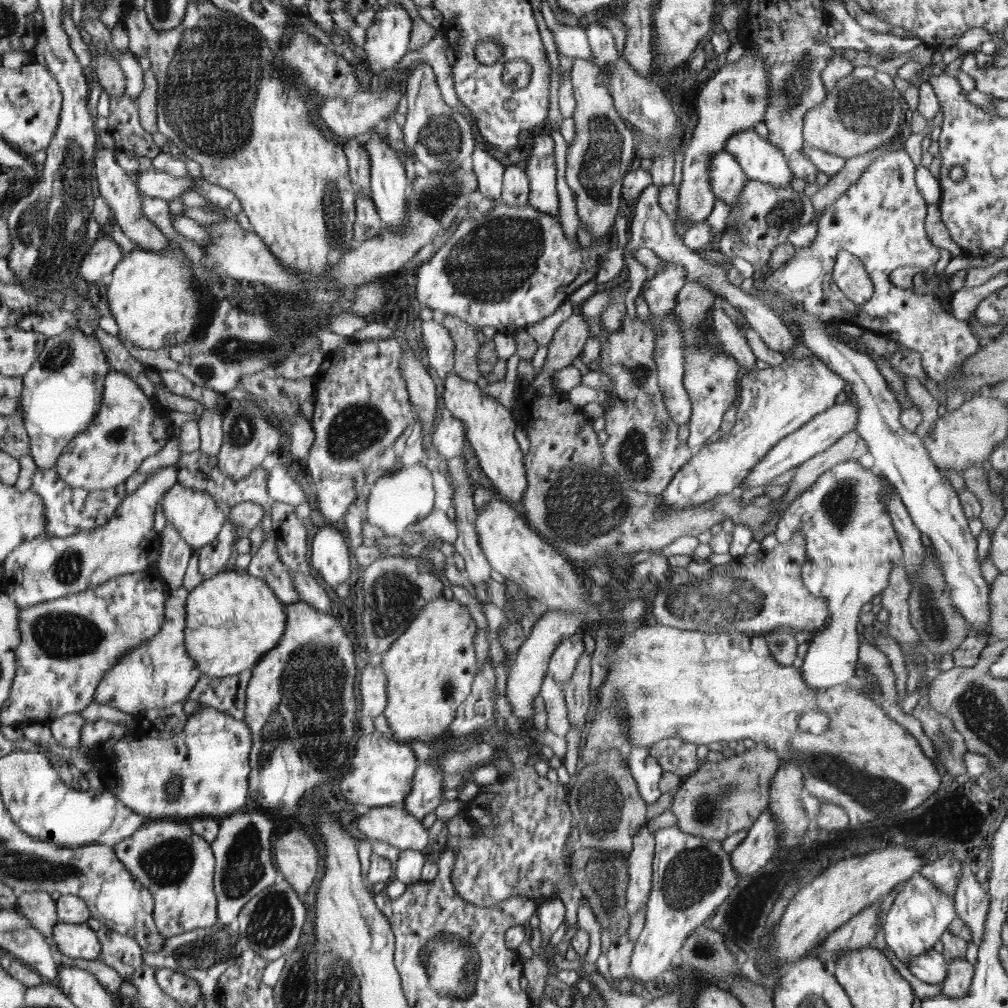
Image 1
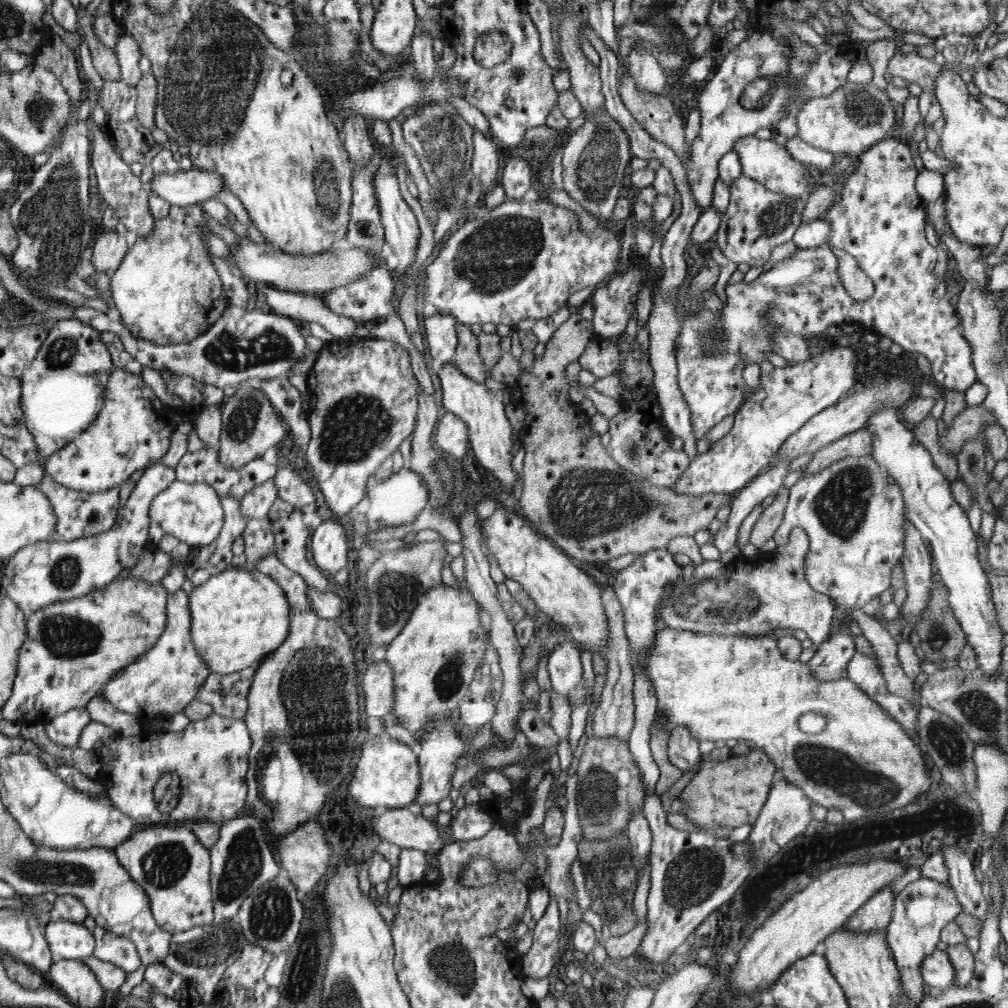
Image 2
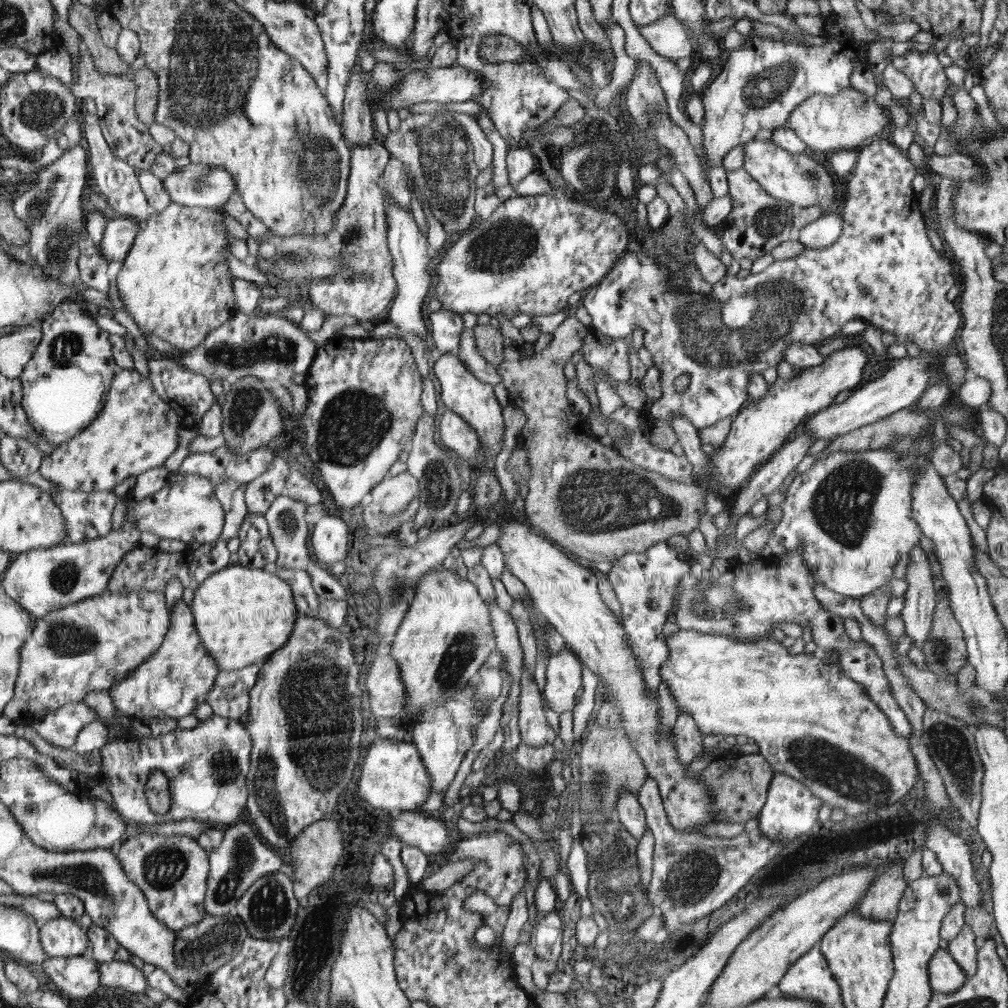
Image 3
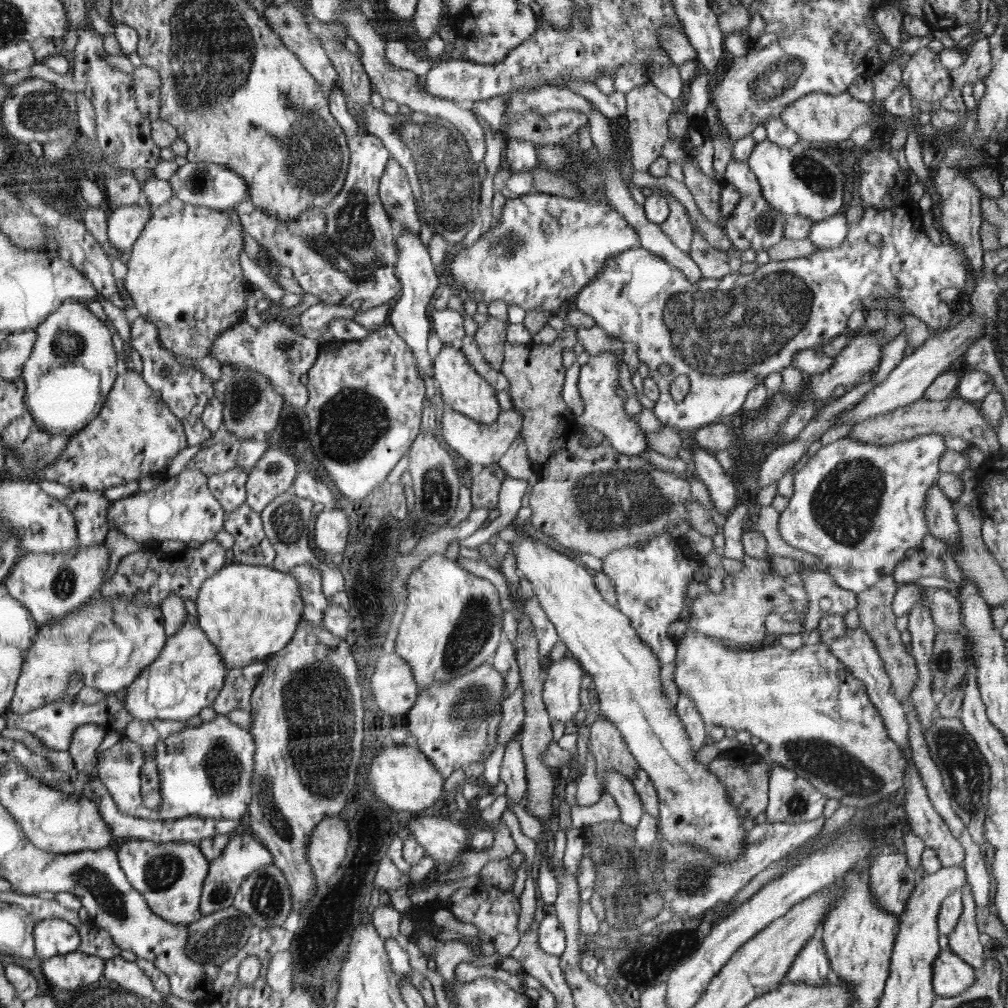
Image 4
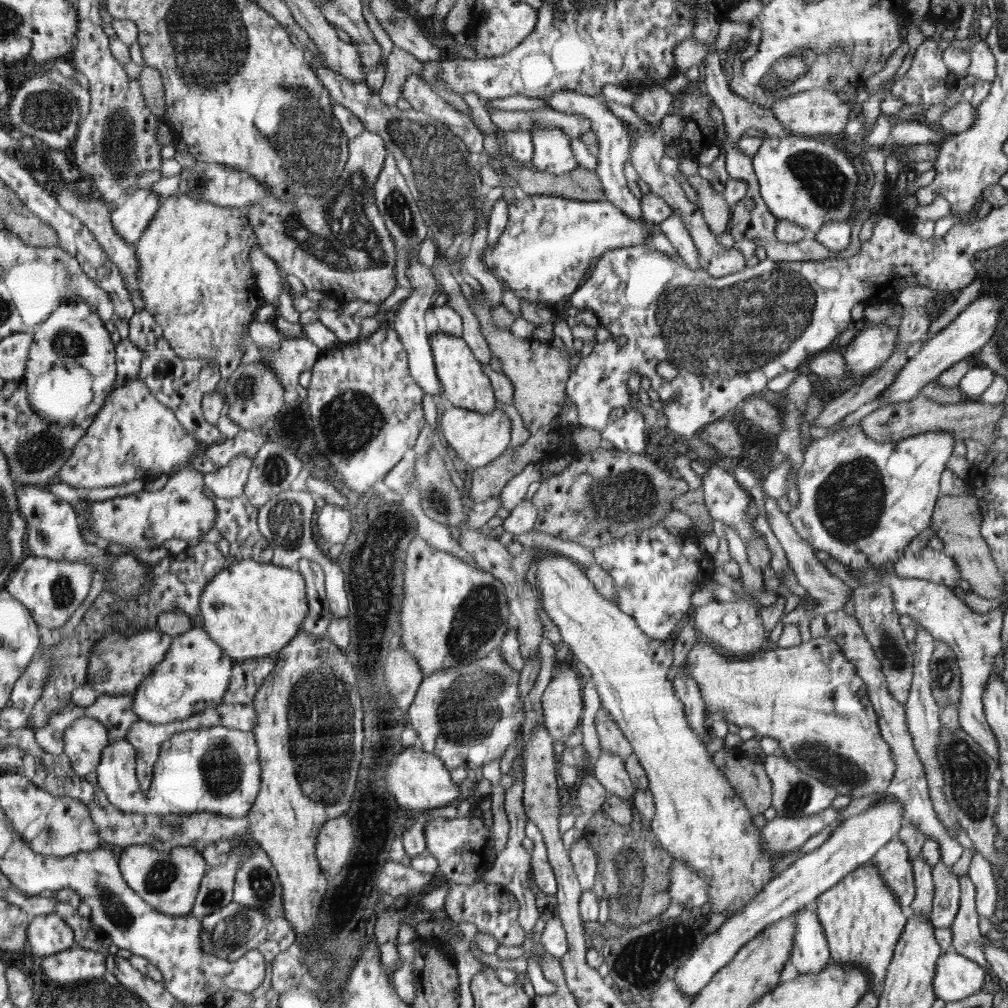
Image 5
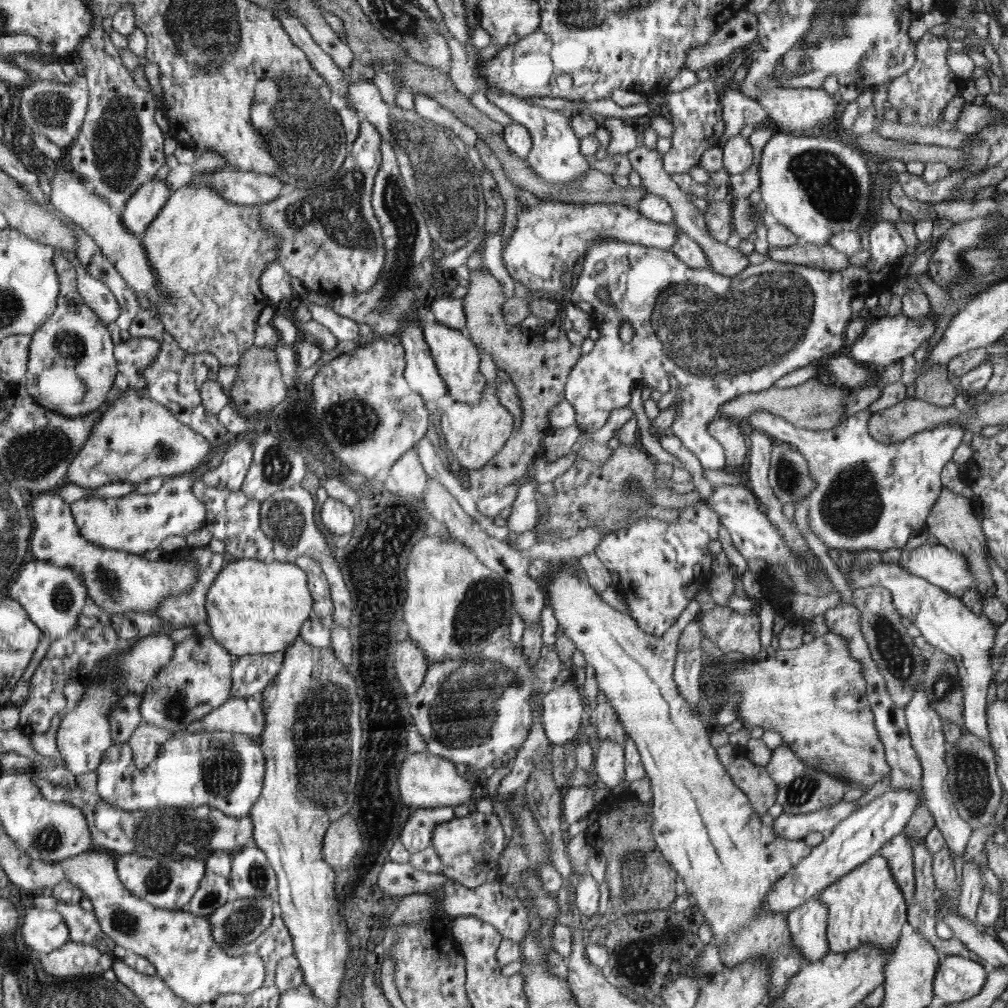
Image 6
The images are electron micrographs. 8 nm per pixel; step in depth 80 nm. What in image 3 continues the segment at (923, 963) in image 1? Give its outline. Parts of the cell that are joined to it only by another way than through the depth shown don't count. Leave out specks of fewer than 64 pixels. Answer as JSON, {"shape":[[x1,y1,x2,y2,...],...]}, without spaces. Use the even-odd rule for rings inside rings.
{"shape":[[938,949,928,963,929,984,934,993,952,994,960,991,967,981,964,969,947,949]]}

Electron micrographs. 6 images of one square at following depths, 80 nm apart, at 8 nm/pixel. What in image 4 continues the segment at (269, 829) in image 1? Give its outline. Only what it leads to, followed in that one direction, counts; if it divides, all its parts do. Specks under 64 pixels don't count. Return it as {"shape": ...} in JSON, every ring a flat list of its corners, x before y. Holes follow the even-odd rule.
{"shape":[[246,832,232,834,226,849,222,851,222,855,210,862,210,871,204,883,202,902,199,904,203,917,220,912,223,908,234,906,236,895,243,888,243,884,247,882,248,876,252,872,258,872,260,868,274,865,275,858,272,857,271,850,266,849,266,846,260,846,252,838,252,835]]}

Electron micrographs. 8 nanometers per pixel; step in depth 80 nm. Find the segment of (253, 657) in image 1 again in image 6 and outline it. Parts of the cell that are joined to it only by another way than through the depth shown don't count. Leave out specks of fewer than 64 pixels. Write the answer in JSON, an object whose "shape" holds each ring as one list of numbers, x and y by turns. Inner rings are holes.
{"shape":[[228,559,206,595,212,638,239,658,284,651,296,639,314,610,307,574,296,563,273,559]]}

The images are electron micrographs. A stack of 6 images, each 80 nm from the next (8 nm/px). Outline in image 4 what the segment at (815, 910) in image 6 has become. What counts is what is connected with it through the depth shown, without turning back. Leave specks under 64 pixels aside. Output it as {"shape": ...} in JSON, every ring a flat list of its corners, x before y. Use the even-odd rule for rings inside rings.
{"shape":[[821,930,801,948,788,970,786,982,825,985,833,977,831,964,821,938]]}

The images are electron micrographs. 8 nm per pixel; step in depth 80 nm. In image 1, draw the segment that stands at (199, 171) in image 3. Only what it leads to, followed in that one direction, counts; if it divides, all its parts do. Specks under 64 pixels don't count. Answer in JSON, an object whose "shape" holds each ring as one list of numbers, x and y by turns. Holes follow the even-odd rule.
{"shape":[[149,168,144,173,139,170,134,177,136,186,143,195,164,199,168,202,180,199,183,192,195,190,194,180,199,180,199,182,202,180,202,178,193,179,189,175,184,178,174,178,170,174,158,172,153,168]]}

